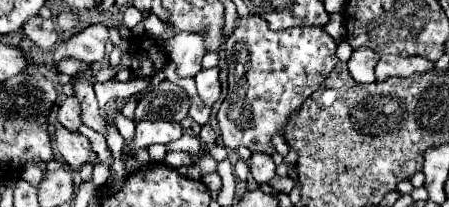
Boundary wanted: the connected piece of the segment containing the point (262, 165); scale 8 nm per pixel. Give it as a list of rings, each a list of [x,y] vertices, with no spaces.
[[[253,154],[249,168],[251,168],[251,174],[257,180],[257,184],[267,184],[275,176],[275,164],[273,164],[271,156],[267,156],[267,154]]]

